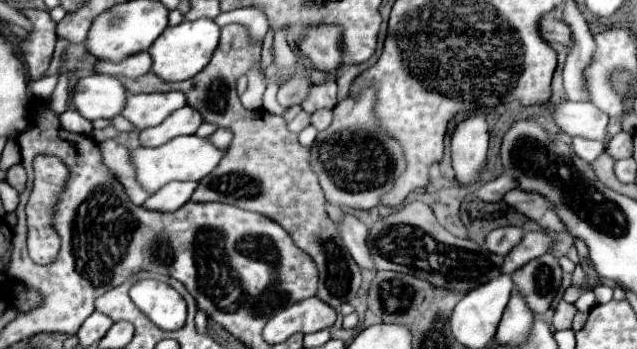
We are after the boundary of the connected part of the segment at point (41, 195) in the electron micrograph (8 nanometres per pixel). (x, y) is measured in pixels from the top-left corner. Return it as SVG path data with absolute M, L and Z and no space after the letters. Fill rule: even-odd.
M37 157L35 159L35 187L27 203L27 223L29 223L29 255L33 261L45 265L57 257L59 251L59 235L51 227L51 207L57 201L59 191L65 187L65 179L69 169L57 157Z

